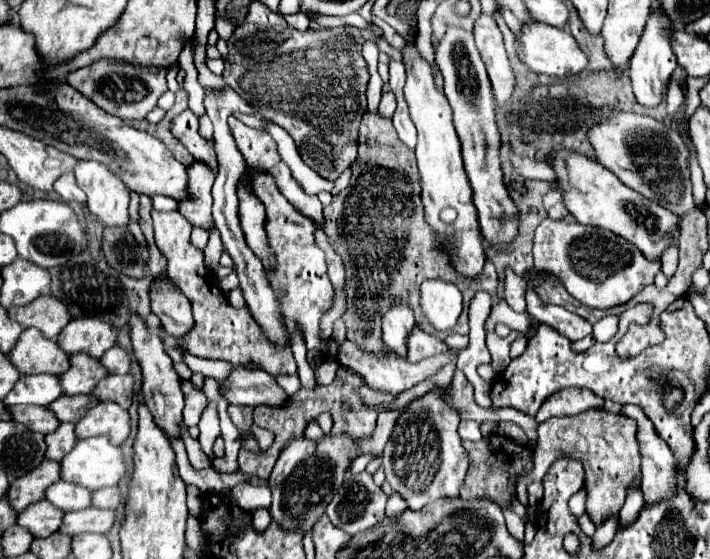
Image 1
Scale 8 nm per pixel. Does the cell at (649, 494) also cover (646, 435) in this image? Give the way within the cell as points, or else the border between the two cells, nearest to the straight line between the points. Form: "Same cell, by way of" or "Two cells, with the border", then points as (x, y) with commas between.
Same cell, by way of (666, 473)

